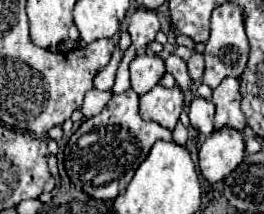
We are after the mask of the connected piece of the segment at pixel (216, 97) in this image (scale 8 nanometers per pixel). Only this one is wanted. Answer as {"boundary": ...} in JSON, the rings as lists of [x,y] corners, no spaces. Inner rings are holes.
{"boundary":[[[225,78],[221,86],[213,90],[213,104],[217,106],[215,112],[215,130],[227,126],[233,130],[243,132],[245,116],[241,112],[241,92],[239,92],[239,80],[237,78]]]}

